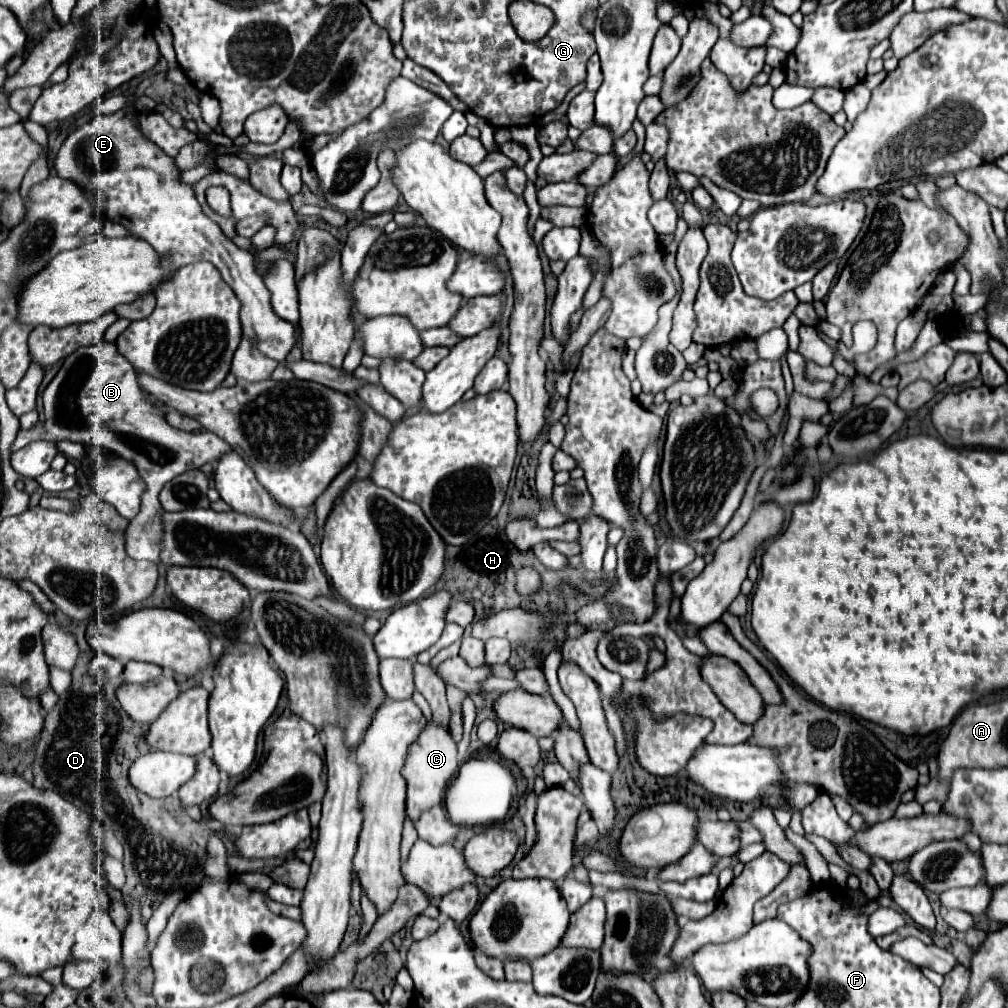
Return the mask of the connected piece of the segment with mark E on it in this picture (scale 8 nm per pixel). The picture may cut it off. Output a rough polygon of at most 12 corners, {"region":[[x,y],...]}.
{"region":[[127,108],[71,132],[57,176],[105,192],[107,218],[163,270],[215,264],[243,334],[285,360],[253,256],[203,214]]}

